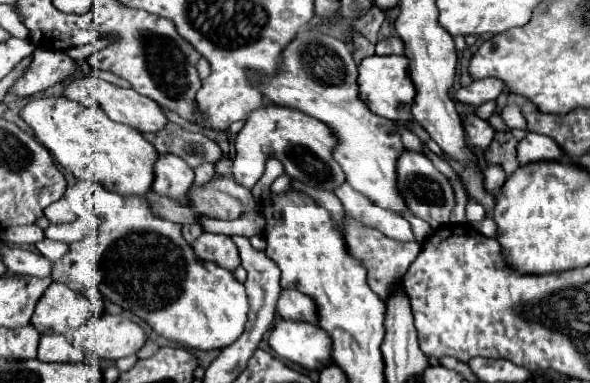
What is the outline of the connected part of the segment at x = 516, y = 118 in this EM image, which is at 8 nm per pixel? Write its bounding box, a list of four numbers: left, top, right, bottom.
[501,102,528,132]

